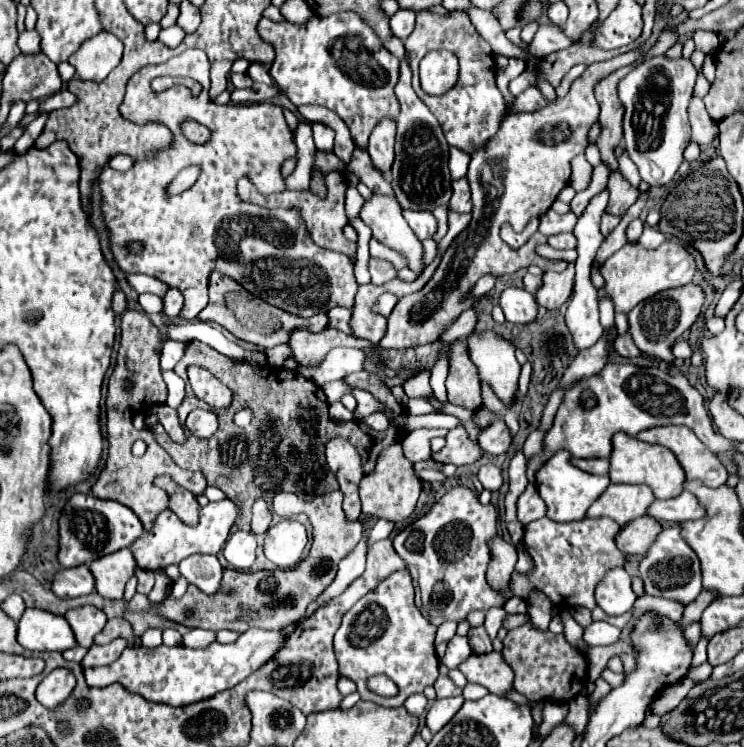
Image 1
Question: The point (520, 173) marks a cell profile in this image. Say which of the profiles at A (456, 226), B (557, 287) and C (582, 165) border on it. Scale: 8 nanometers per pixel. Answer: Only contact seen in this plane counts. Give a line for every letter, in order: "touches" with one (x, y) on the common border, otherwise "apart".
A: touches (460, 233)
B: touches (557, 271)
C: touches (570, 166)

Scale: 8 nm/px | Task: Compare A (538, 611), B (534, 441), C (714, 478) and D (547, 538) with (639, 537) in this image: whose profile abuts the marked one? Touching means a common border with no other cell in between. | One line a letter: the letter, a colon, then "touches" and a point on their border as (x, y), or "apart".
A: apart
B: apart
C: apart
D: touches (617, 544)

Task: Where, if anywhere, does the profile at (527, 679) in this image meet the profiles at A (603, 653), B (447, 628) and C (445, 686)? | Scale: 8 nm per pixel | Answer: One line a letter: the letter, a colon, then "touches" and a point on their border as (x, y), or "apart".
A: touches (586, 667)
B: apart
C: apart

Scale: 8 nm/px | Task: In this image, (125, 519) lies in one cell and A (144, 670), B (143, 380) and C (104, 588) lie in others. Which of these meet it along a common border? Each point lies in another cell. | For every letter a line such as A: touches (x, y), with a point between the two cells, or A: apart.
A: apart
B: touches (123, 505)
C: touches (109, 553)

